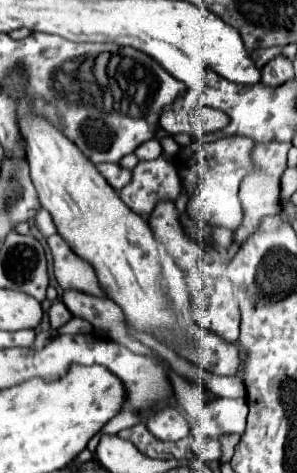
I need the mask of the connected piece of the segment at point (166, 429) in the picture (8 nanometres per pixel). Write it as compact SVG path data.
M171 406L169 410L161 410L161 414L155 414L153 418L149 418L147 428L159 440L181 440L189 436L189 424Z

